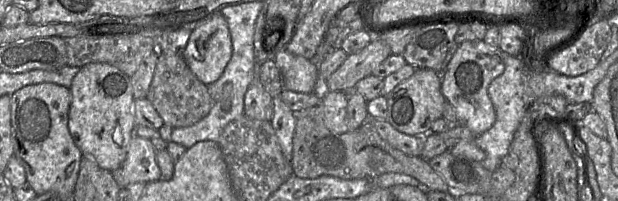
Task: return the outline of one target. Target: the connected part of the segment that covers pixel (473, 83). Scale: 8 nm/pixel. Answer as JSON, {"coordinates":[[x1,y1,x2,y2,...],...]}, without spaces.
{"coordinates":[[484,40,461,43,448,63,441,80,441,92,455,110,457,123,475,135,489,130,496,121,496,112,488,95,490,83,505,70,498,49,491,48]]}

